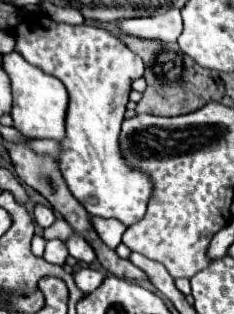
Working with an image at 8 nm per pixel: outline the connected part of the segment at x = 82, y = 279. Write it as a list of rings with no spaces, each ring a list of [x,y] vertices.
[[[84,268],[84,270],[74,272],[74,280],[76,280],[76,286],[78,286],[84,294],[90,294],[90,292],[94,292],[94,290],[102,284],[104,276],[102,276],[102,272],[98,272],[98,270]]]

